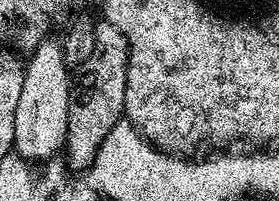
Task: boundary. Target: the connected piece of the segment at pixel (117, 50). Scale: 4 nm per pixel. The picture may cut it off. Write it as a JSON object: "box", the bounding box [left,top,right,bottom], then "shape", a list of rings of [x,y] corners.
{"box":[65,19,127,171],"shape":[[[103,19],[100,22],[100,25],[94,26],[93,51],[74,74],[69,95],[65,161],[75,171],[82,171],[91,166],[109,131],[113,131],[116,123],[125,117],[123,108],[127,86],[127,40],[122,31],[113,27],[110,21]]]}

